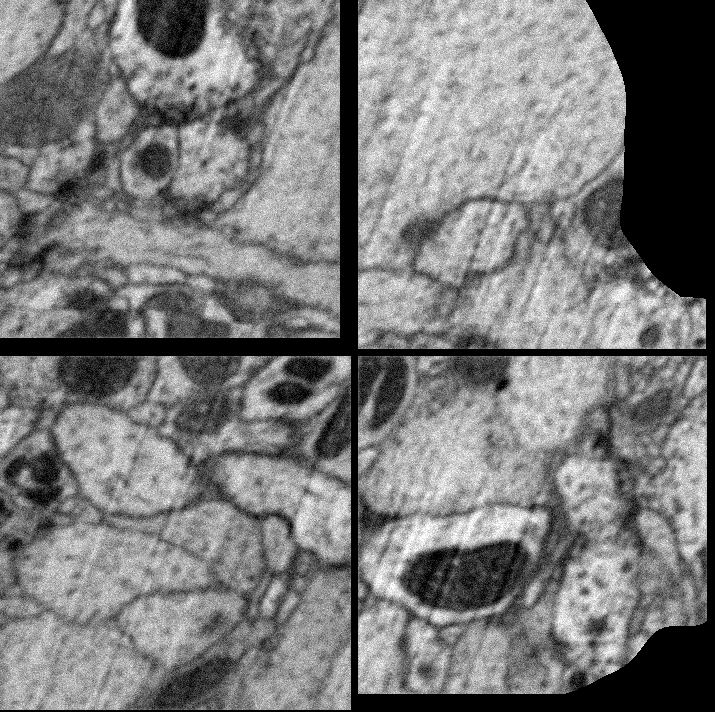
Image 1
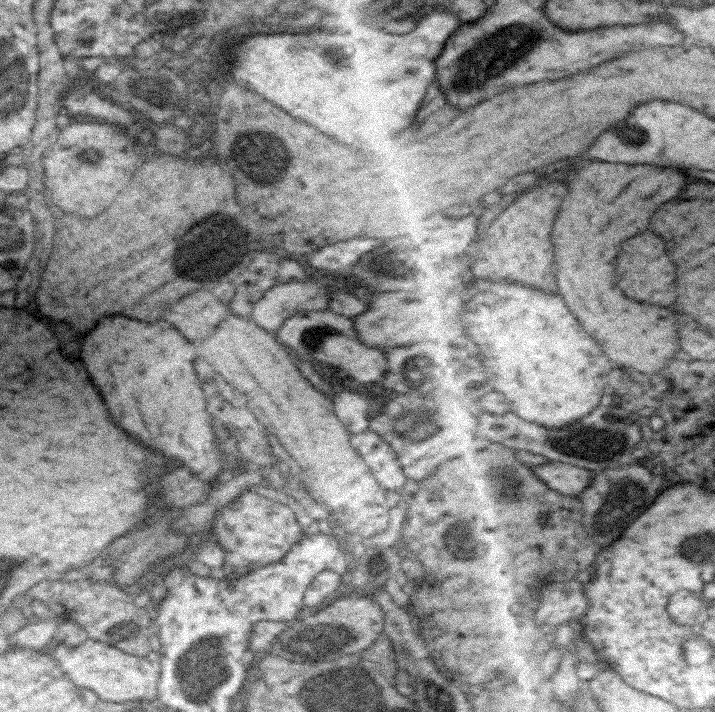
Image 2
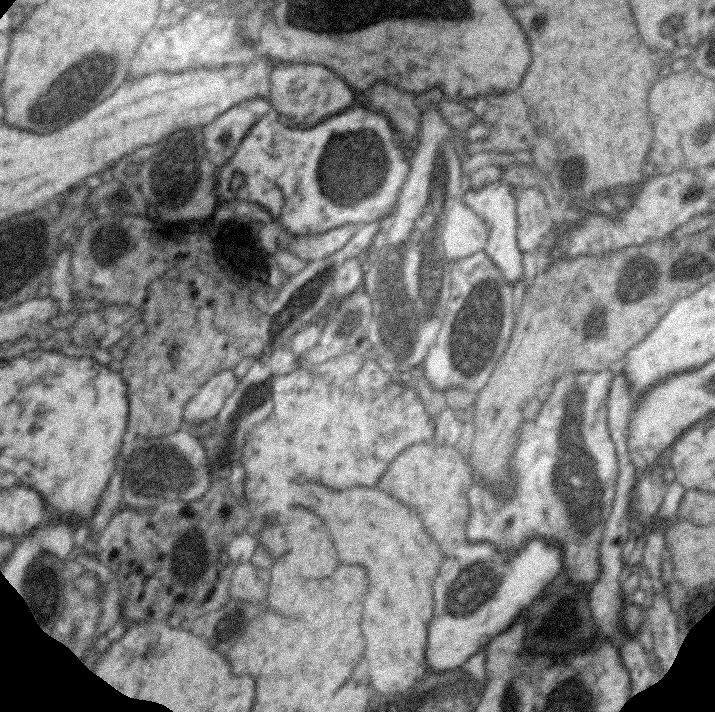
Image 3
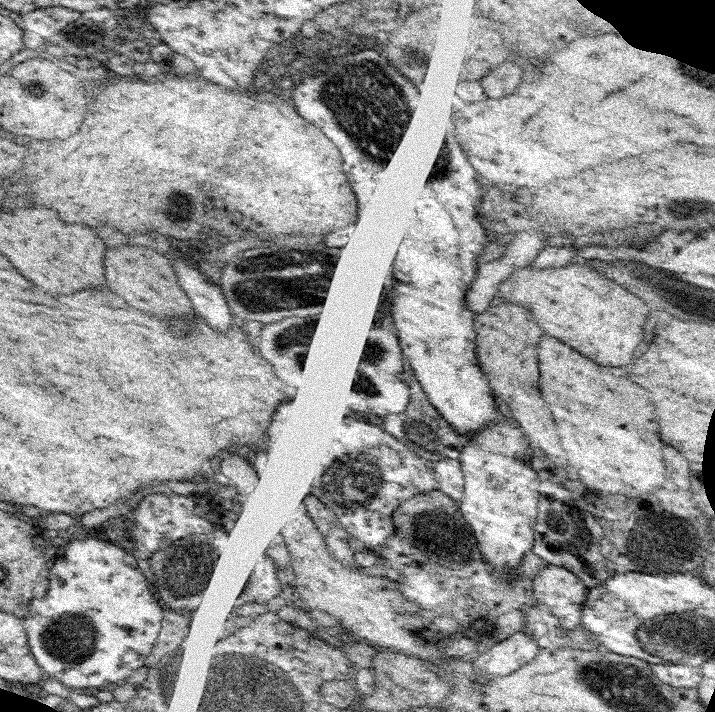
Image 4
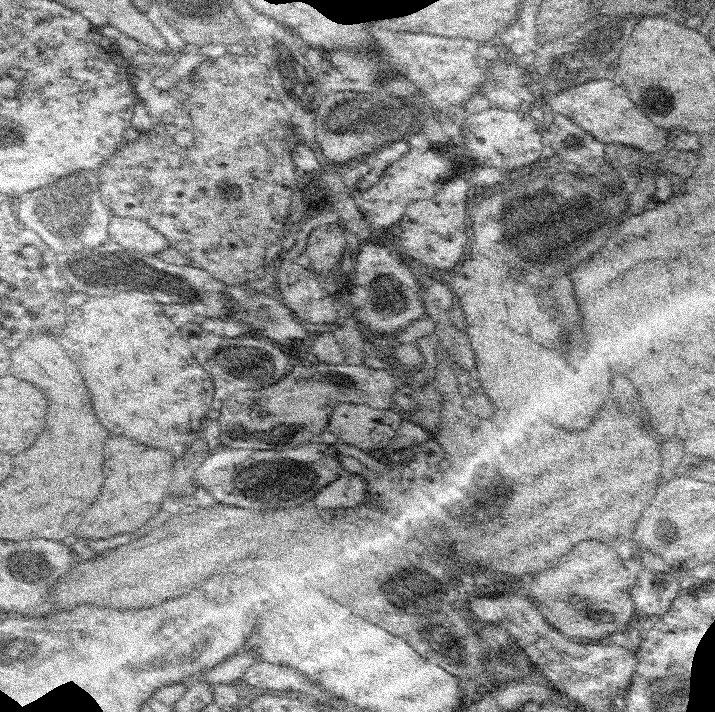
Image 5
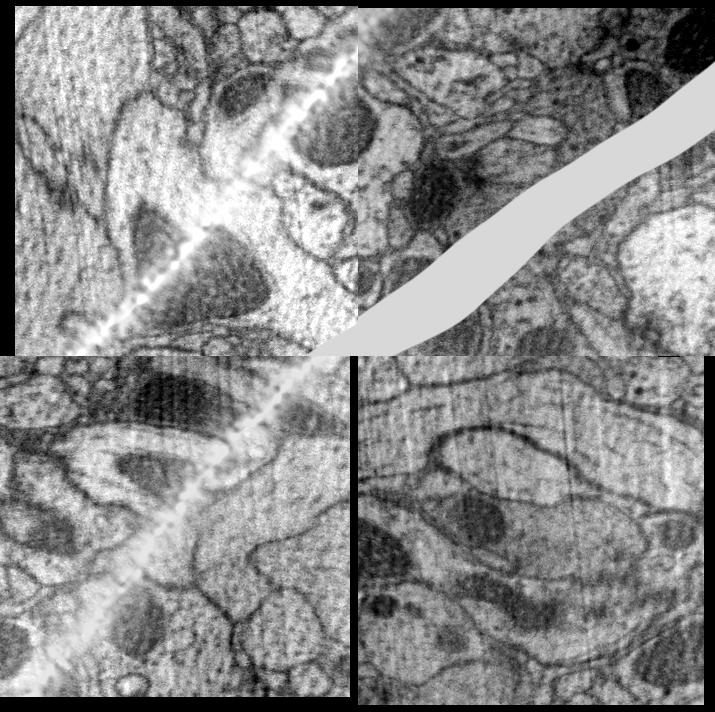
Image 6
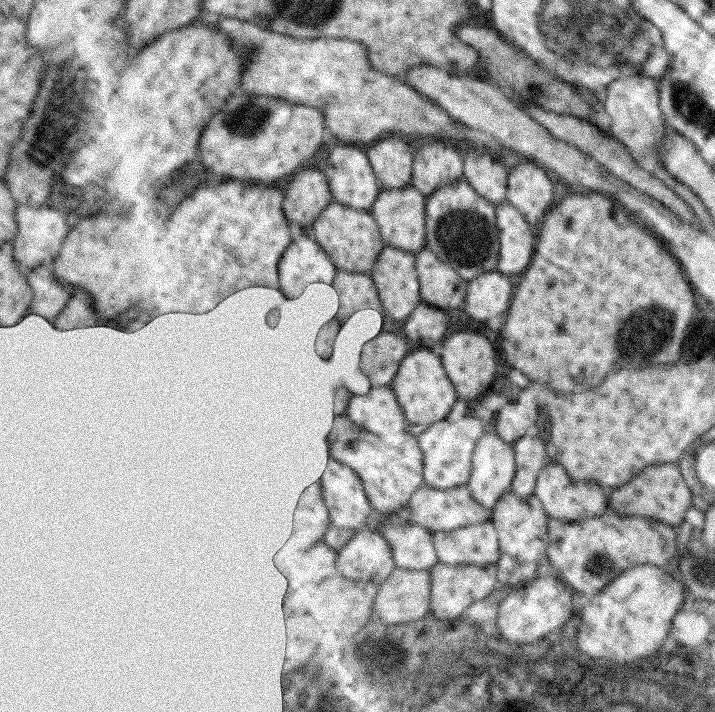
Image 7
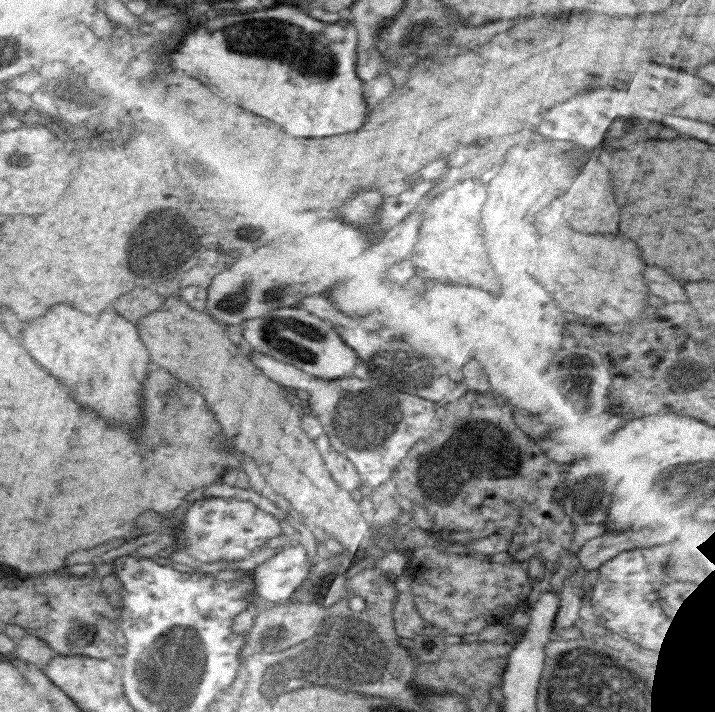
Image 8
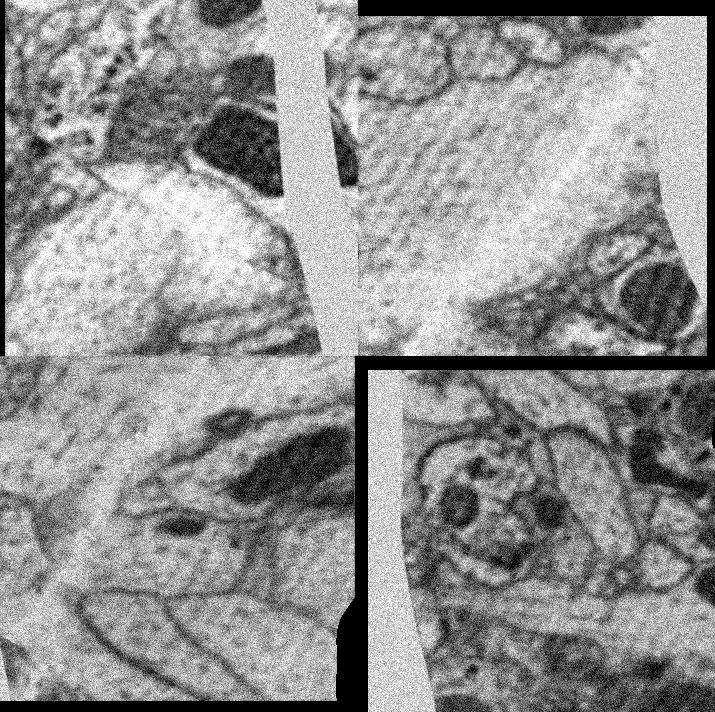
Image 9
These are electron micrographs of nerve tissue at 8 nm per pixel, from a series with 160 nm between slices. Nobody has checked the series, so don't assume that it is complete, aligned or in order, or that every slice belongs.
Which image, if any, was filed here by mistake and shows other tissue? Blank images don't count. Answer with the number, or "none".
7

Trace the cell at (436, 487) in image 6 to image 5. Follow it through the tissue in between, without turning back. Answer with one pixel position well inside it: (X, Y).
(510, 698)

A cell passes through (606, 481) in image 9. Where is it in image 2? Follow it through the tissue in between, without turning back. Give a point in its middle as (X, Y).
(553, 376)

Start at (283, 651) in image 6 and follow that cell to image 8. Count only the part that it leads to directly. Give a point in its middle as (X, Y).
(586, 194)

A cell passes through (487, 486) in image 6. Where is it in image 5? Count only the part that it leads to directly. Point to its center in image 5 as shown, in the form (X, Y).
(308, 631)

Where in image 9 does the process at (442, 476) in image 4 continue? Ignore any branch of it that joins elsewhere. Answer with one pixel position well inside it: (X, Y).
(538, 453)

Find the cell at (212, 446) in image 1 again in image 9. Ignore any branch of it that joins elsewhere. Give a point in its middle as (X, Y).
(510, 428)

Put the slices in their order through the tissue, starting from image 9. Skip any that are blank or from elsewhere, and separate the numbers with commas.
9, 4, 1, 8, 2, 5, 3, 6

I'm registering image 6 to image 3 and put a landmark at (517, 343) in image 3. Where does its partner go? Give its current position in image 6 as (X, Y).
(689, 610)

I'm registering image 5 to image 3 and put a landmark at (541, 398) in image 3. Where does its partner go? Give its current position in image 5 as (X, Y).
(253, 573)

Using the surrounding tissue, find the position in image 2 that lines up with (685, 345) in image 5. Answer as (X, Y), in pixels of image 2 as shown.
(10, 426)

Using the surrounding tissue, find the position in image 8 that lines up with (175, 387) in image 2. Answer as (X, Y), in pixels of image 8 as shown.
(122, 387)

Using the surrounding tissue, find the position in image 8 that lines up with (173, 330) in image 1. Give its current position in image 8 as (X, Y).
(390, 443)

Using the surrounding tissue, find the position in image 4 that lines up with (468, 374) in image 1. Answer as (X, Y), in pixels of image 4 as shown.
(193, 210)

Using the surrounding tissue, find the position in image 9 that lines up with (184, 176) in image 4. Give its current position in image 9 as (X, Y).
(132, 295)

